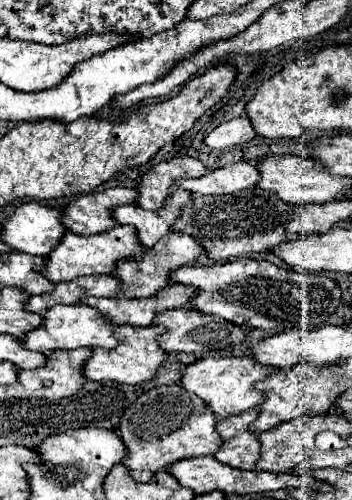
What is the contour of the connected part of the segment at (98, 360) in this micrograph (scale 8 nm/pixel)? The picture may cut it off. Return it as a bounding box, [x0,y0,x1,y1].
[84,324,166,384]

